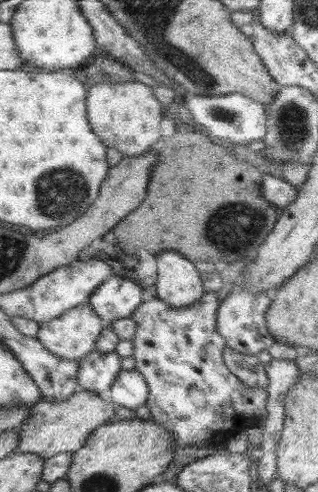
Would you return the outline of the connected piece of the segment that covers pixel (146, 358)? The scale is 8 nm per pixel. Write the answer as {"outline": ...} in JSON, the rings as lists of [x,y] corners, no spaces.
{"outline":[[[205,292],[200,301],[180,308],[158,297],[148,297],[131,317],[137,323],[136,335],[132,339],[132,357],[135,369],[149,385],[147,407],[151,412],[150,418],[173,431],[182,448],[208,444],[212,442],[212,437],[226,431],[245,431],[248,427],[262,429],[269,412],[269,391],[261,387],[249,387],[226,366],[223,353],[228,345],[217,326],[221,303],[212,292]]]}

